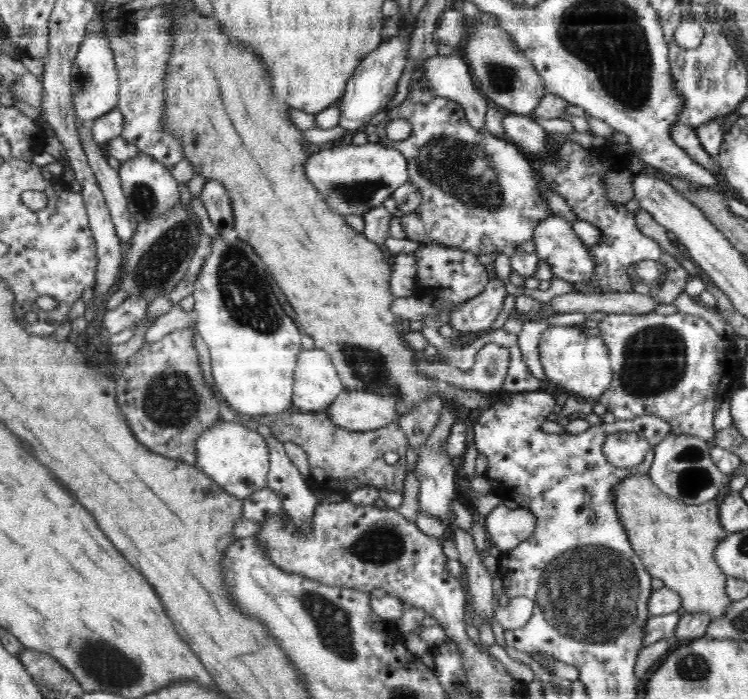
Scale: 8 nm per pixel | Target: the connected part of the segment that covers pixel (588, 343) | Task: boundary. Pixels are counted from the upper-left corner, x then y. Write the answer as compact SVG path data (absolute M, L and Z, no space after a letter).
M549 326L538 343L540 360L546 378L559 390L580 395L586 402L599 402L600 396L610 387L612 369L608 347L598 336L590 336L581 326Z

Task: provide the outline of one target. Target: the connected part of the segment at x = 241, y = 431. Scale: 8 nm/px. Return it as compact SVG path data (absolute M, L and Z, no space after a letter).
M216 421L210 428L196 440L197 466L210 478L214 479L226 492L232 496L247 499L253 492L266 487L266 479L269 471L269 454L267 440L256 430L248 426L230 421Z

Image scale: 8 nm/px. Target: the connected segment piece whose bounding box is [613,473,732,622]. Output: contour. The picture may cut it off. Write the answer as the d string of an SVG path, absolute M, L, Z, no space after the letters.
M637 474L624 477L613 488L613 503L620 522L627 532L634 552L642 559L644 568L652 578L663 580L664 587L680 594L683 606L688 613L708 613L710 622L721 617L730 606L725 582L727 577L720 570L714 551L717 544L727 535L720 521L720 500L714 499L699 505L684 504L662 492L648 474Z

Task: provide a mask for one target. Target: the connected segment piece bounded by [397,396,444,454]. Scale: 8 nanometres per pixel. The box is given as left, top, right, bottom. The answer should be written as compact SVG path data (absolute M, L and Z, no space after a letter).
M430 396L426 402L420 402L412 412L397 418L397 423L407 437L408 443L418 454L432 434L432 429L442 414L443 404L444 401L438 396Z

